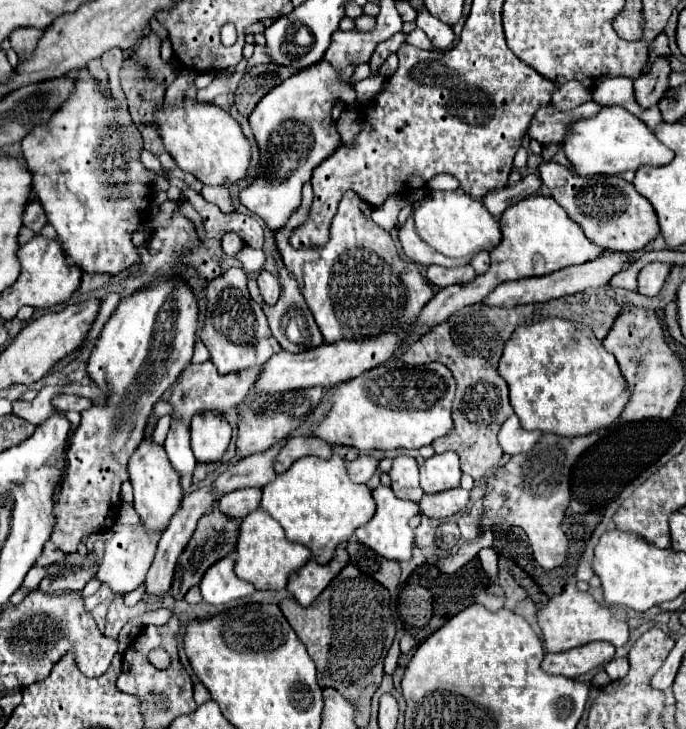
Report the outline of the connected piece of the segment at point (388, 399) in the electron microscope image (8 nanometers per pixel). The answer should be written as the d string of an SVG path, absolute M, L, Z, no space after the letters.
M391 359L387 361L385 365L379 365L375 369L369 369L365 371L363 375L359 375L357 379L351 379L351 381L345 381L337 387L333 387L333 409L325 415L325 421L321 421L321 425L317 425L317 437L319 439L325 439L329 441L331 445L351 445L351 447L357 447L361 451L369 451L369 449L421 449L423 445L431 445L437 437L445 437L453 431L453 419L451 419L451 405L453 405L453 397L455 397L455 379L451 375L451 371L443 365L443 363L427 363L427 365L407 365L405 361L401 359Z

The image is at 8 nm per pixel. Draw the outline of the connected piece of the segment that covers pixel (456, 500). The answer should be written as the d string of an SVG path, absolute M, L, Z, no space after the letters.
M455 487L449 491L441 491L441 493L433 493L433 495L423 495L421 505L421 513L425 513L427 517L433 519L447 519L459 511L463 511L469 503L469 491L465 491L463 487Z

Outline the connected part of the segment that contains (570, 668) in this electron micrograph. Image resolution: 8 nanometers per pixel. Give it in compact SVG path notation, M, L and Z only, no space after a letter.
M595 641L563 653L547 653L541 663L541 669L549 675L563 675L569 679L577 679L589 673L591 669L597 669L609 663L613 657L615 657L613 645Z

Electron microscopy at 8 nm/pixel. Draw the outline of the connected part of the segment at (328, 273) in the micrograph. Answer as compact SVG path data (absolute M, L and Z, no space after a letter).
M305 183L301 207L281 229L275 231L275 241L287 271L295 281L299 281L299 289L321 329L325 343L337 343L341 339L371 339L391 329L407 329L433 297L429 281L425 281L415 263L407 263L399 257L391 235L371 221L373 207L353 191L343 195L335 221L331 223L331 239L323 249L289 249L289 231L301 225L303 217L307 217L311 201L313 191L311 185Z

